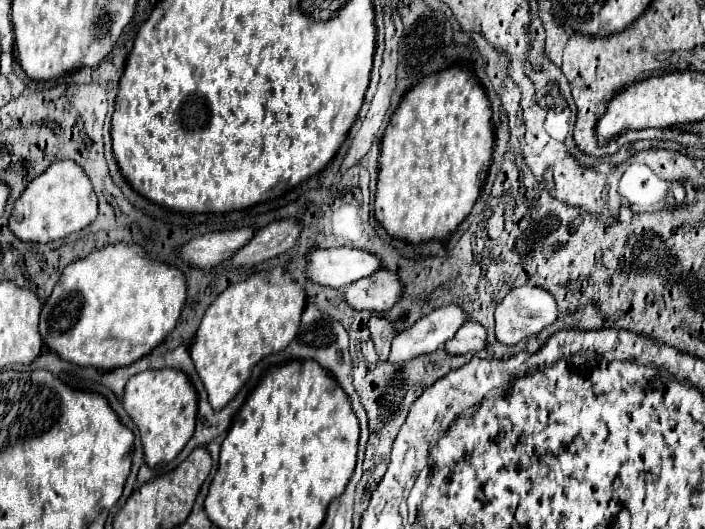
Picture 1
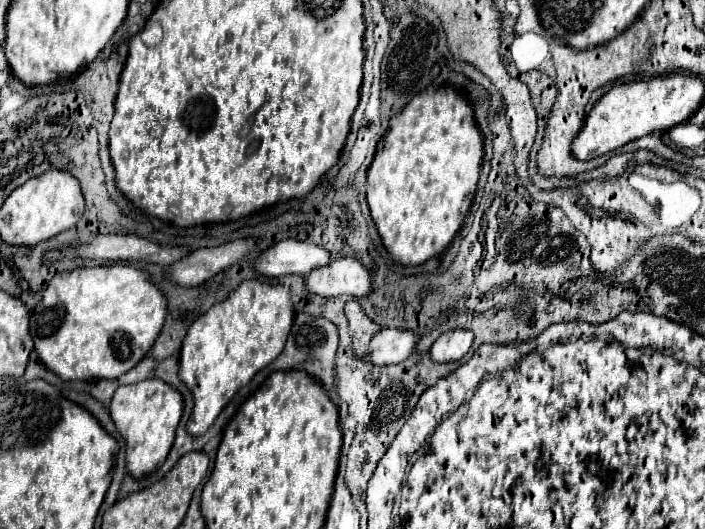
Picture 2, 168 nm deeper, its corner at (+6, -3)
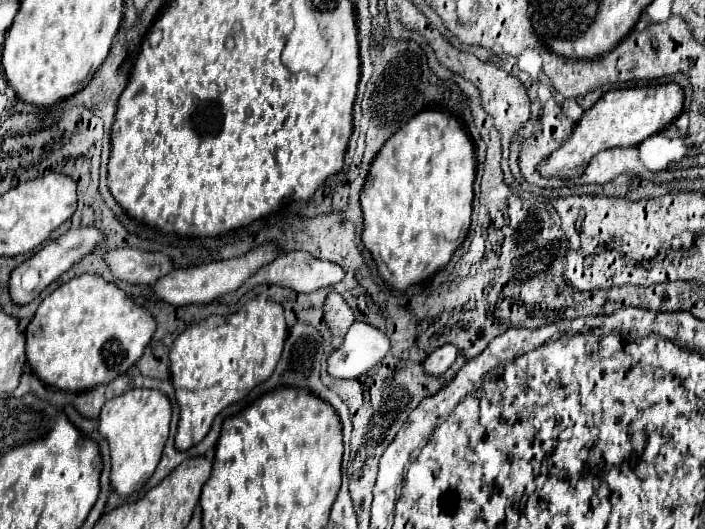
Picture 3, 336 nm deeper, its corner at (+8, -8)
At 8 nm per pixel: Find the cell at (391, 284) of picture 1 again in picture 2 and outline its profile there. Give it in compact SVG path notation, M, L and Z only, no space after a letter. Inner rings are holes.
M330 258L328 266L314 268L304 276L304 288L318 296L366 296L372 290L368 270L354 258Z

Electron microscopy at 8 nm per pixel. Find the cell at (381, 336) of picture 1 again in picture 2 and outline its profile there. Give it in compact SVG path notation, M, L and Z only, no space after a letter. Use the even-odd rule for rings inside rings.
M348 300L344 306L346 318L348 318L348 330L350 330L350 338L352 338L352 352L356 352L356 356L366 354L366 346L370 342L370 338L380 330L380 326L376 322L372 322L364 310L360 308L360 304L356 300Z

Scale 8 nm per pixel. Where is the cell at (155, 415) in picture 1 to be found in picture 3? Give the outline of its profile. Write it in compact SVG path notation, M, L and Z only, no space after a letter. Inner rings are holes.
M130 389L104 403L100 413L100 433L110 443L112 455L112 487L118 495L128 497L138 491L154 473L160 463L172 419L172 405L162 391L156 389Z

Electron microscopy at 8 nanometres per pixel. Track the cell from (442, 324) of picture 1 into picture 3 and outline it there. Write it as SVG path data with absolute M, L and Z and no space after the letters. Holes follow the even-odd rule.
M356 321L340 349L328 359L328 373L334 377L358 377L372 369L384 355L390 353L390 339L376 327Z

